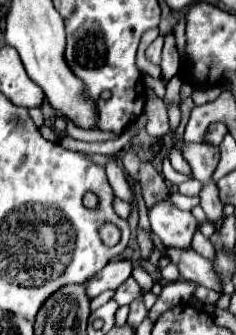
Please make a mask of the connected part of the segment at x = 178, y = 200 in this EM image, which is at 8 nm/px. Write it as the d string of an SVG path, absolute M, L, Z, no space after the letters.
M174 192L172 202L174 202L178 208L182 208L182 210L192 210L194 206L200 204L198 196L182 196L182 194L178 194L178 192Z

